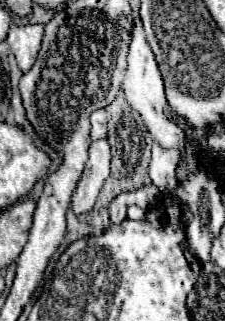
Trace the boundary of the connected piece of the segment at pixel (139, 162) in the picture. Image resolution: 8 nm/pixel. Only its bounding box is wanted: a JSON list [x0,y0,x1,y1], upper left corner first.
[95,103,153,211]

